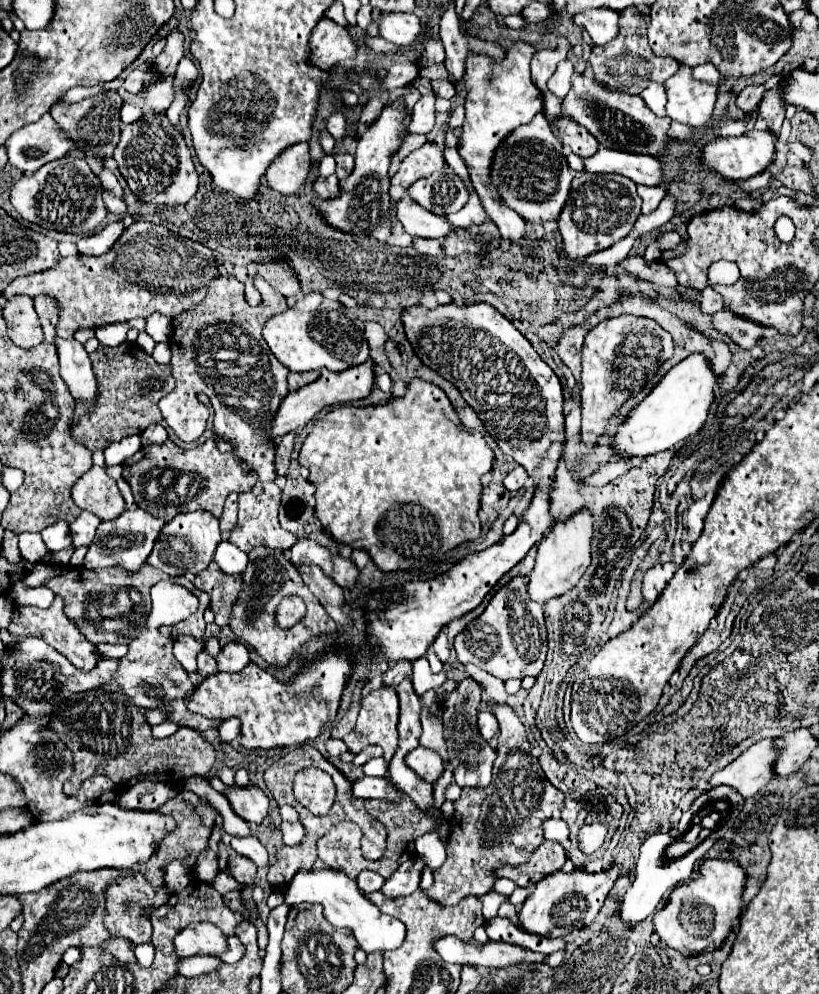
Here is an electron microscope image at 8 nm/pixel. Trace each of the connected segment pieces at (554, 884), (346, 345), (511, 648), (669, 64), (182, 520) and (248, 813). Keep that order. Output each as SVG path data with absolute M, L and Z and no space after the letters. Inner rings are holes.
M611 867L601 873L585 873L585 871L571 871L571 873L553 873L551 877L545 877L539 881L531 895L525 899L521 911L519 911L519 927L527 933L535 933L539 937L565 937L567 929L589 925L599 909L603 907L603 901L613 887L615 879L619 877L619 869Z
M307 293L287 311L273 315L263 327L263 339L289 371L345 371L369 359L363 321L353 319L339 301L325 299L321 293Z
M525 577L511 579L493 595L483 615L455 637L455 651L463 665L473 663L501 681L523 679L527 675L537 677L541 673L547 653L547 631L543 607L527 595Z
M637 5L619 13L619 35L615 41L609 41L603 47L595 47L591 51L589 63L593 67L595 79L605 83L611 89L619 89L631 95L639 95L649 83L665 83L677 69L679 63L671 57L657 57L649 43L647 43L647 21L649 21L649 7Z
M193 511L179 513L169 523L163 525L163 533L159 533L159 541L155 541L155 549L147 559L149 565L161 569L169 577L185 575L185 573L201 573L213 561L213 553L221 543L219 519L215 519L209 511Z
M211 777L209 783L211 783L213 789L219 789L219 791L229 799L231 809L233 809L241 819L245 819L247 823L259 825L259 823L263 823L263 819L267 817L269 799L267 799L267 795L265 795L259 787L253 787L253 785L243 787L243 789L237 787L237 785L227 787L227 785L223 785L217 777Z

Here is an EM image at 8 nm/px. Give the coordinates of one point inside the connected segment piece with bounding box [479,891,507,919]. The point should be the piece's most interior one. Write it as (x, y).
(491, 901)

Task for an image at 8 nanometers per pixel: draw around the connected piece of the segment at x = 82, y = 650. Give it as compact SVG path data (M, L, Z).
M55 597L53 603L47 607L47 609L39 609L39 607L17 607L13 605L13 615L11 615L11 621L9 621L9 641L7 641L7 649L13 649L15 645L15 639L19 637L41 637L43 641L47 641L55 651L59 653L65 653L65 657L77 667L77 669L83 669L83 671L91 671L95 667L95 661L101 657L99 651L83 637L83 633L75 627L75 623L71 623L65 613L63 613L63 599Z

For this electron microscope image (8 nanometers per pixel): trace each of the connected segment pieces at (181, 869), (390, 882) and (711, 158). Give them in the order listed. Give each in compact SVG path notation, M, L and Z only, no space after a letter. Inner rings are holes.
M171 861L165 869L165 885L169 891L179 893L191 883L191 871L181 863L181 861Z
M413 857L409 861L405 861L381 887L381 893L385 897L407 897L411 895L415 889L419 889L419 879L421 879L421 869L423 869L423 861L419 861L419 857Z
M747 131L739 137L729 137L729 139L715 139L711 143L705 143L701 149L701 165L703 169L721 175L723 179L729 181L745 181L757 173L761 173L765 167L773 163L775 157L775 143L777 137L769 131Z

